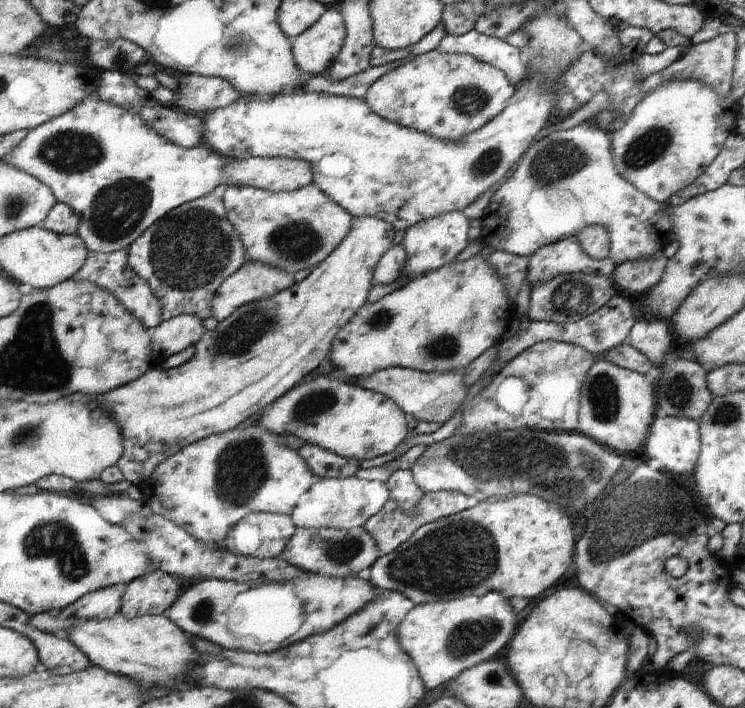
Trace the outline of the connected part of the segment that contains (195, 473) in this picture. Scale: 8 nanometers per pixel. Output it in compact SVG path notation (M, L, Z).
M250 425L197 440L164 460L139 487L154 515L178 524L200 542L220 544L230 528L248 514L292 514L302 494L319 481L298 454L280 442L281 436Z

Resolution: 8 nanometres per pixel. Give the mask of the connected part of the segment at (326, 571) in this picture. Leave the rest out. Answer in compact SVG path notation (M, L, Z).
M296 527L294 536L290 538L290 542L286 544L286 548L282 550L282 554L278 558L286 560L288 564L312 575L350 577L350 574L356 576L360 570L370 568L381 557L380 555L374 538L366 532L364 527L354 527L350 530Z

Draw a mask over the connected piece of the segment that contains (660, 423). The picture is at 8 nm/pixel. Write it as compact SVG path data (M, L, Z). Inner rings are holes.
M682 416L655 417L646 439L646 458L656 458L662 462L662 468L674 474L692 473L701 449L699 424L691 418Z

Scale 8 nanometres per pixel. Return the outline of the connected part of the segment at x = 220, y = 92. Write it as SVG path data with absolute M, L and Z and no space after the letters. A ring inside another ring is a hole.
M182 74L176 78L178 86L174 90L173 106L180 106L186 110L194 110L194 112L212 112L218 108L224 108L226 105L232 104L238 100L240 92L234 90L234 86L230 86L226 80L216 77L205 77L202 75Z

